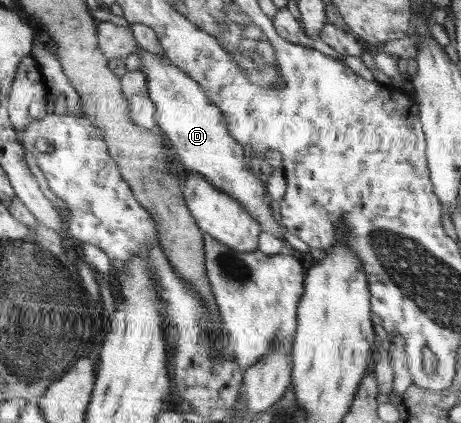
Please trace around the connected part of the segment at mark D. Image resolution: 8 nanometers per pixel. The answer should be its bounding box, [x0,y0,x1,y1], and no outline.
[135,48,288,247]

